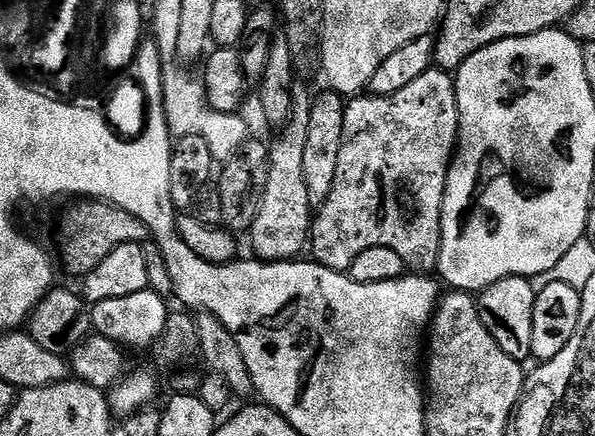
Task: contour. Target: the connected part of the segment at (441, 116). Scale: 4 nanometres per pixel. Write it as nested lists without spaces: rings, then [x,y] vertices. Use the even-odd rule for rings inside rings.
[[[431,68],[391,96],[350,97],[345,104],[335,184],[331,196],[316,211],[311,227],[312,261],[329,270],[347,272],[355,264],[355,256],[367,252],[367,248],[386,246],[398,254],[410,271],[436,271],[441,247],[441,209],[449,163],[457,148],[458,128],[457,83],[447,70]]]

